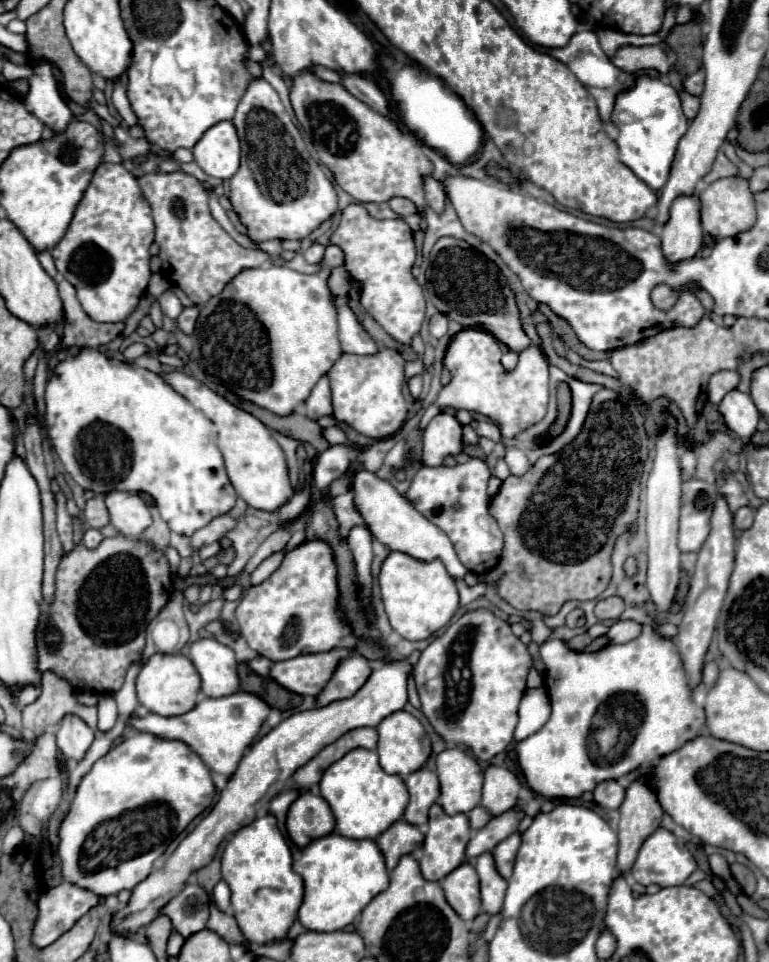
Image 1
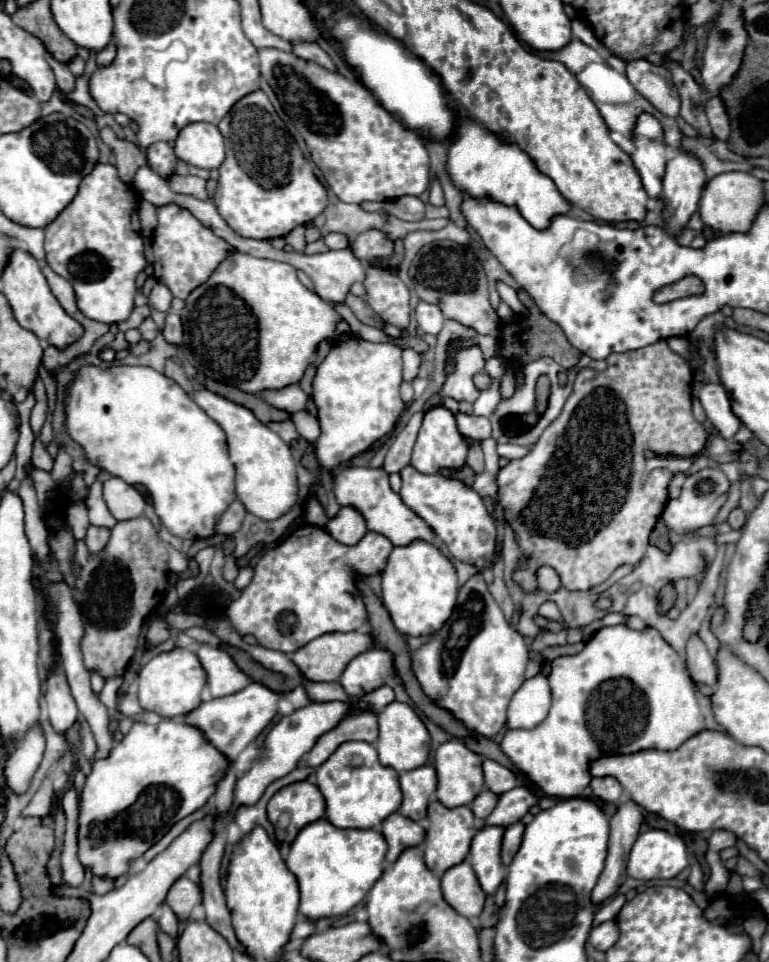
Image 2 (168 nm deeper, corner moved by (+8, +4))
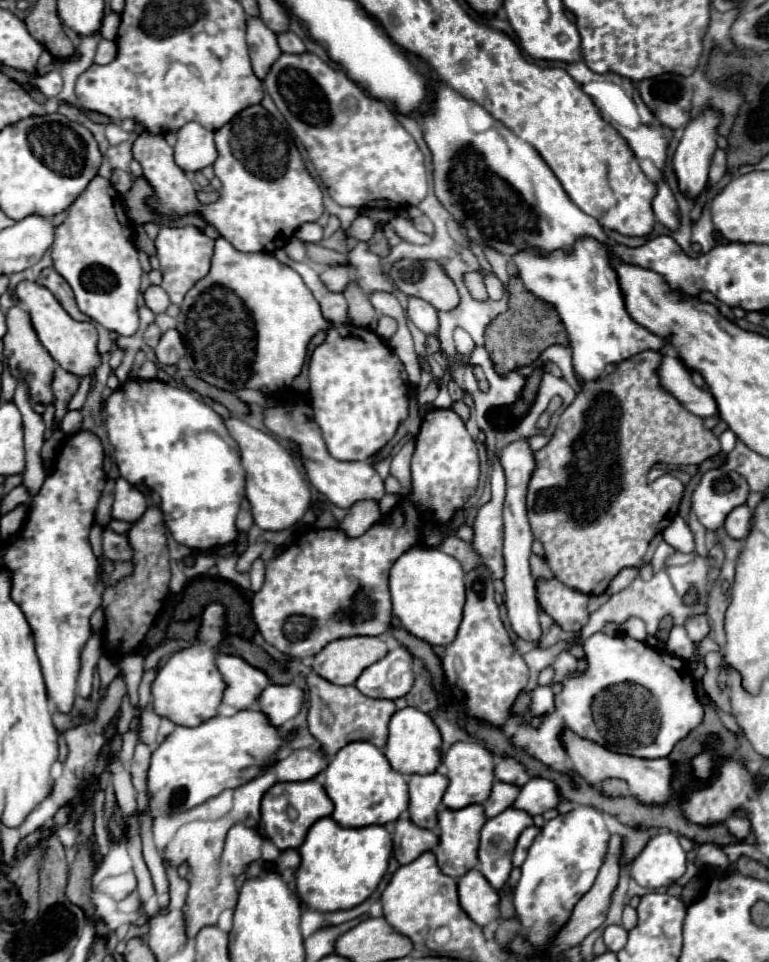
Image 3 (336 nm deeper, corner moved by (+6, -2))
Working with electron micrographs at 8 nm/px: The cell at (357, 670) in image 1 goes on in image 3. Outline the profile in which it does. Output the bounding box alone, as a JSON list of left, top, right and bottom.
[356,647,412,699]

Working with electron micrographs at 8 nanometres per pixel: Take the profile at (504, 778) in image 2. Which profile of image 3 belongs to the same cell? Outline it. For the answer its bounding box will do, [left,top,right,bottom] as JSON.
[496,757,530,787]

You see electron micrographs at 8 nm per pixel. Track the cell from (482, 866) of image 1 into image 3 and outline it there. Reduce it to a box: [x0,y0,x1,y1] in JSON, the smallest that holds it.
[478,807,534,889]

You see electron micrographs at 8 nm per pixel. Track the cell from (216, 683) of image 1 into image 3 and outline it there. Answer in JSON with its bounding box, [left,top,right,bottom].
[216,655,270,709]

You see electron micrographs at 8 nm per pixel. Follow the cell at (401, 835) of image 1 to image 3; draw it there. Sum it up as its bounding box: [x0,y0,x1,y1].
[394,821,438,865]

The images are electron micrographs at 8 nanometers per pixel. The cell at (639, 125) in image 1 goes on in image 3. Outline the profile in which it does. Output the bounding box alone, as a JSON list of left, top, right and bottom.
[654,181,680,229]

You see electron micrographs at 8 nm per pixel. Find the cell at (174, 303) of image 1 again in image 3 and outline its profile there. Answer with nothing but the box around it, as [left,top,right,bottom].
[144,285,170,313]

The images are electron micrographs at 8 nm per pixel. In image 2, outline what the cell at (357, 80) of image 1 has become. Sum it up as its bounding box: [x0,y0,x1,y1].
[294,43,338,71]

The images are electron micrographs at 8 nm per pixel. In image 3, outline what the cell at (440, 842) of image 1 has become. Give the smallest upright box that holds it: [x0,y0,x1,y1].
[434,805,486,877]

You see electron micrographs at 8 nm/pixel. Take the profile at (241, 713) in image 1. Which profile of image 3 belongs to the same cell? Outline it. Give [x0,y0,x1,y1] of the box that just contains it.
[256,683,306,727]

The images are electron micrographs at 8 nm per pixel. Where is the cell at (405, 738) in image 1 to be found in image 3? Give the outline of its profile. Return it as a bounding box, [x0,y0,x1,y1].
[384,707,442,775]

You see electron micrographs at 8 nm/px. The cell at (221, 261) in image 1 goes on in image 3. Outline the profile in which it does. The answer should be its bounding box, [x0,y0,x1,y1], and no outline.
[156,227,214,305]

